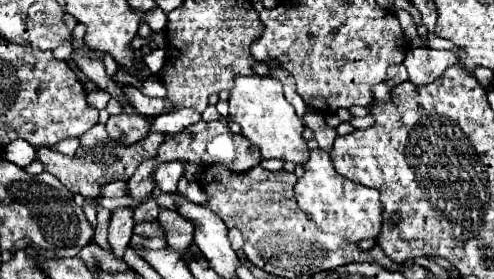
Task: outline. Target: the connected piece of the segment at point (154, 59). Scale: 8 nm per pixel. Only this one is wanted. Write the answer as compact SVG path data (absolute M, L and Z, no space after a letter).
M156 49L151 53L143 56L143 61L147 65L152 74L157 74L159 70L163 67L165 63L165 58L167 59L169 49Z

